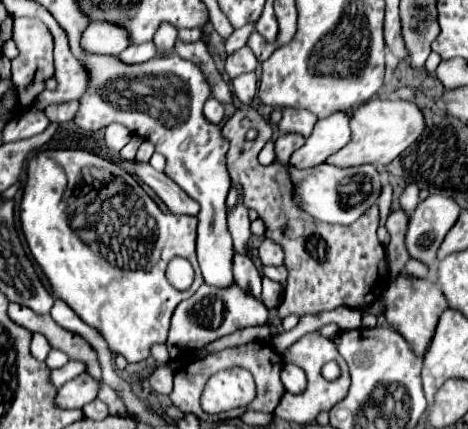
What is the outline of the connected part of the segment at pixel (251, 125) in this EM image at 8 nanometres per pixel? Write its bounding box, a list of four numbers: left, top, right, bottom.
[223,105,389,317]

